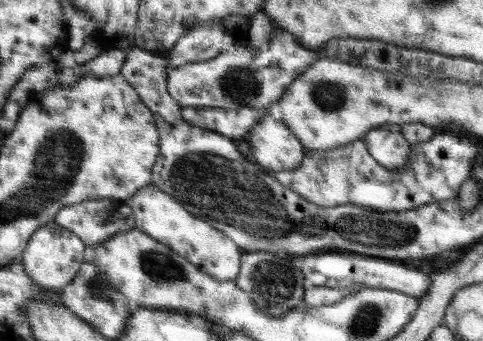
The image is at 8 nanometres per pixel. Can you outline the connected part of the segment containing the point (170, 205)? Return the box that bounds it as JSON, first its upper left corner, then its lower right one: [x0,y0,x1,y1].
[124,187,242,281]

